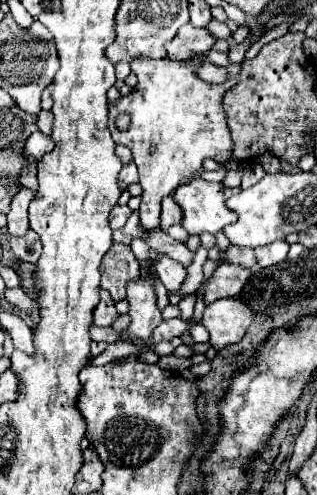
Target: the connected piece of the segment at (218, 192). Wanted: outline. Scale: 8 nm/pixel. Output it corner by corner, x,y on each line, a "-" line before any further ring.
200,177
180,185
174,191
174,201
182,209
182,227
190,235
216,235
236,221
236,215
226,209
226,199
238,191
238,187
226,189
222,183
206,183

